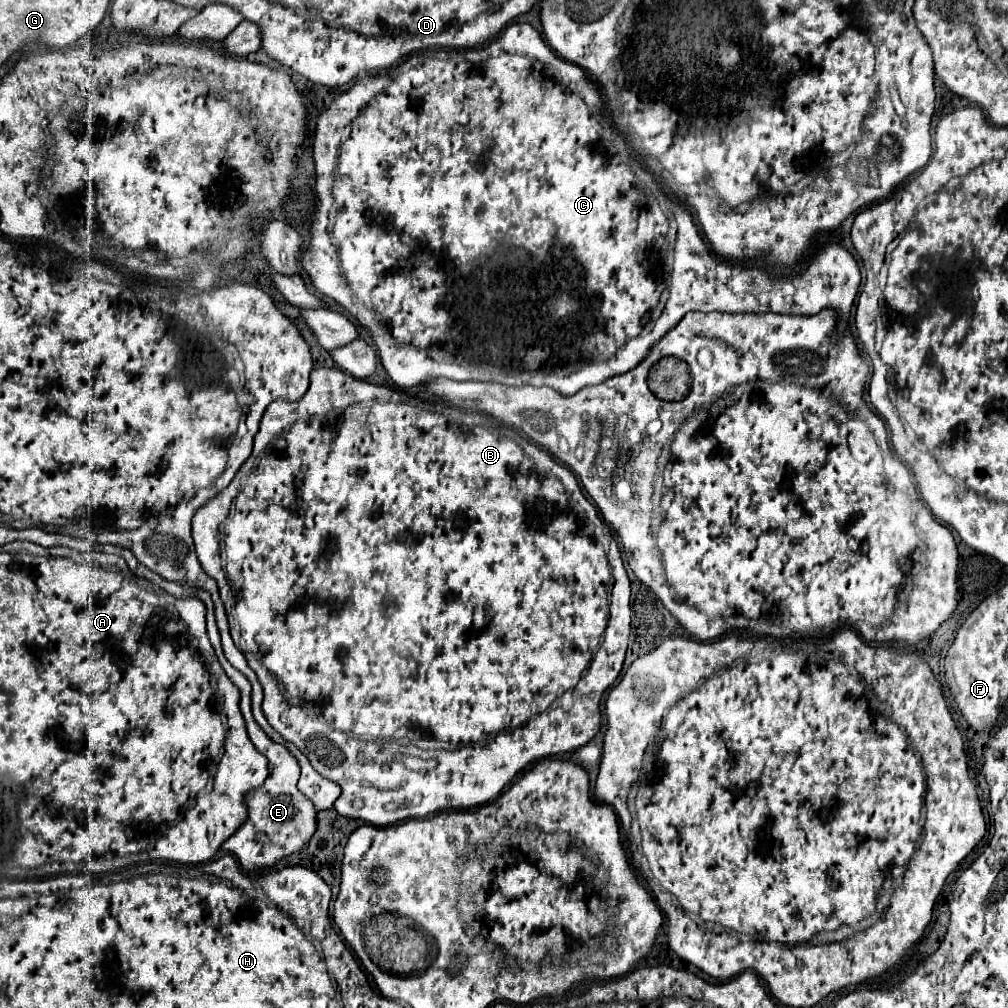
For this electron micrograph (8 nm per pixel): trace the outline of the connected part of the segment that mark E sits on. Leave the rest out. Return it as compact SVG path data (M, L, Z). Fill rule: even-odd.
M105 544L105 546L97 546L97 550L99 550L99 552L105 552L105 554L115 554L115 556L125 558L127 564L129 564L129 568L131 568L131 572L133 572L135 576L143 576L143 578L151 580L155 586L163 588L163 590L169 592L171 596L175 596L175 598L195 596L195 598L199 598L199 600L205 604L205 608L207 608L207 632L209 632L209 640L211 640L211 644L213 644L213 648L215 648L215 654L217 654L217 658L219 658L223 670L227 672L227 676L235 682L235 686L237 686L239 692L241 692L241 704L239 704L239 706L241 706L241 714L243 714L245 724L247 724L249 738L251 738L251 742L255 744L255 748L257 748L261 754L265 754L267 760L269 760L269 776L267 776L267 780L265 780L261 786L257 786L257 788L253 788L251 792L247 792L247 796L245 796L245 804L247 804L247 812L249 812L247 820L243 822L243 826L241 826L231 838L225 840L225 844L221 846L221 850L233 854L233 856L239 860L243 872L247 872L247 874L257 874L257 872L261 872L261 870L273 868L279 860L283 860L285 856L291 856L293 852L301 850L301 848L311 840L311 836L313 836L315 830L317 830L317 810L315 810L315 806L311 806L311 802L297 790L299 764L297 764L297 760L293 758L293 754L291 754L283 744L273 742L273 740L259 728L259 724L253 720L253 714L251 714L251 684L249 684L249 680L247 680L239 670L235 670L235 668L227 662L227 658L225 658L225 654L223 654L219 630L217 630L215 616L213 616L211 594L209 594L207 590L191 590L191 588L185 588L185 586L181 586L181 584L163 580L159 574L155 574L153 570L149 570L149 568L145 568L141 562L137 562L137 558L133 556L133 552L127 550L127 548L119 548L119 546L113 546L113 544Z

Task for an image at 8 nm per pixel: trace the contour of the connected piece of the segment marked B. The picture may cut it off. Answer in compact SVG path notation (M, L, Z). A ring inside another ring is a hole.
M317 368L317 370L311 372L311 386L309 386L307 394L305 394L299 402L275 400L275 402L271 402L271 404L267 406L265 416L261 418L261 428L259 428L259 432L255 434L253 454L249 456L249 460L241 466L241 470L237 472L237 476L233 478L233 482L225 488L225 492L221 492L215 500L211 500L211 506L205 504L205 506L199 508L197 514L193 516L193 540L195 540L197 556L199 556L199 562L201 562L203 570L205 570L211 578L215 578L217 584L219 584L219 594L221 594L221 600L223 600L223 606L225 606L225 612L227 612L227 620L229 620L229 626L231 626L231 634L235 636L235 640L237 640L237 644L239 644L237 634L239 634L239 626L241 626L241 636L243 636L245 642L247 642L247 650L249 650L249 652L255 652L255 656L259 656L259 660L255 660L253 654L249 654L245 648L241 648L243 654L245 654L245 658L247 658L247 662L249 662L249 666L255 670L255 674L257 674L259 680L261 680L261 686L263 686L263 692L265 692L265 698L263 698L263 712L265 712L267 722L269 722L285 740L293 742L293 744L309 758L311 766L313 766L321 776L325 776L325 778L337 782L337 784L343 788L343 794L341 794L339 800L335 802L335 810L337 810L339 814L349 816L349 818L359 818L359 820L371 822L373 826L379 826L379 828L389 826L389 824L395 824L395 822L401 822L401 820L405 820L405 818L425 818L425 816L431 816L431 814L441 812L441 810L467 810L467 808L473 808L473 806L481 806L481 804L485 804L485 802L489 802L489 800L495 800L495 798L503 792L503 788L505 788L523 768L527 768L529 764L533 764L533 762L537 762L537 760L543 760L543 758L549 758L549 756L561 756L561 754L565 754L565 752L577 750L579 746L587 744L587 742L599 732L599 728L601 728L601 698L603 698L603 694L613 686L613 682L617 680L617 676L619 676L619 672L621 672L621 668L623 668L623 660L625 660L625 652L627 652L627 642L629 642L631 634L631 582L629 578L627 578L627 572L624 568L621 554L619 554L619 546L617 546L618 541L610 527L600 518L598 511L591 506L591 502L587 502L587 498L581 494L573 472L568 470L565 465L555 460L549 452L545 452L543 448L530 441L521 430L515 430L515 428L511 428L511 426L505 426L503 422L495 420L504 428L503 430L508 430L508 428L512 430L513 433L509 433L509 435L505 436L505 434L501 432L501 428L497 428L497 424L493 424L493 420L487 420L487 414L484 414L486 416L477 416L475 410L465 410L465 408L459 408L459 406L457 406L457 408L458 409L455 409L446 404L439 405L437 403L434 404L429 401L423 401L416 396L407 395L404 392L384 385L353 378L353 376L349 376L349 374L345 374L343 370L337 370L337 368ZM275 436L279 436L277 442L273 444L273 448L271 448L269 452L263 454L263 448L265 448L271 440L275 440ZM535 500L537 500L537 516L529 514L529 504L531 504L533 510L535 510ZM286 692L287 696L291 698L291 702L309 702L308 704L300 705L306 705L314 716L309 716L301 706L289 704L285 695Z

